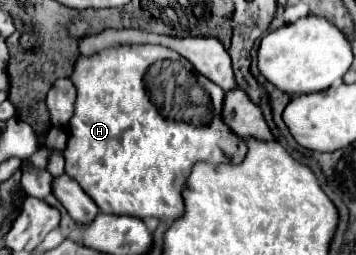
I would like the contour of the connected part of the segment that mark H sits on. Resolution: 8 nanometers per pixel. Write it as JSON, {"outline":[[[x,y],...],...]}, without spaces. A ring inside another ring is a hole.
{"outline":[[[141,44],[109,48],[109,52],[93,56],[93,60],[79,56],[71,80],[77,86],[77,102],[73,120],[69,122],[67,148],[63,152],[65,174],[93,198],[103,214],[127,214],[141,220],[151,216],[173,222],[185,212],[181,190],[197,162],[241,164],[247,154],[245,140],[237,138],[221,118],[225,92],[209,78],[201,76],[189,60],[169,48]],[[153,64],[159,66],[149,70]]]}

